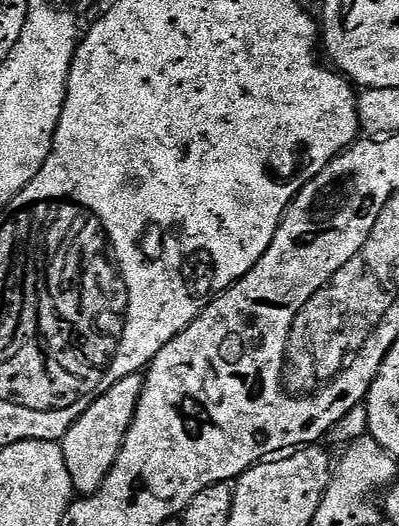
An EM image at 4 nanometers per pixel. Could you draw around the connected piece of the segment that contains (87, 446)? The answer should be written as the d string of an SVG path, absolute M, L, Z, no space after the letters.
M140 372L114 382L114 386L110 386L110 390L97 398L70 426L62 447L66 470L70 470L70 482L77 493L91 494L102 486L122 450L122 442L132 425L143 385L144 377Z

